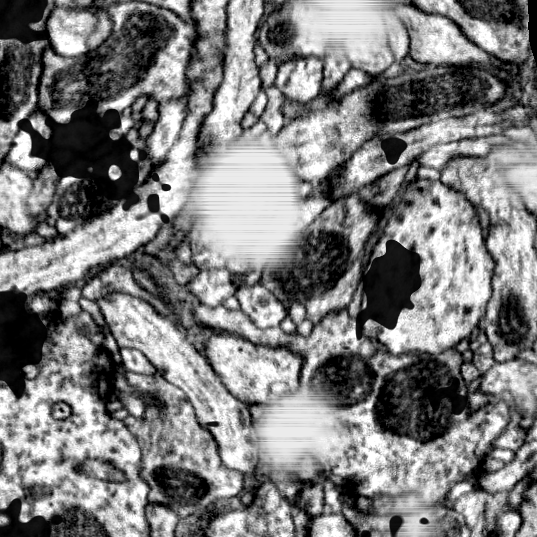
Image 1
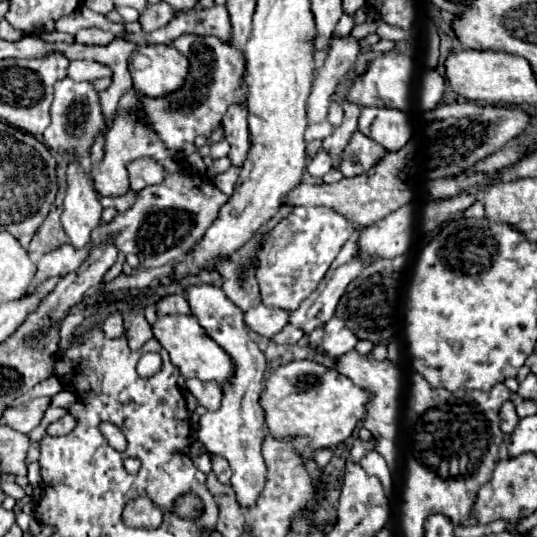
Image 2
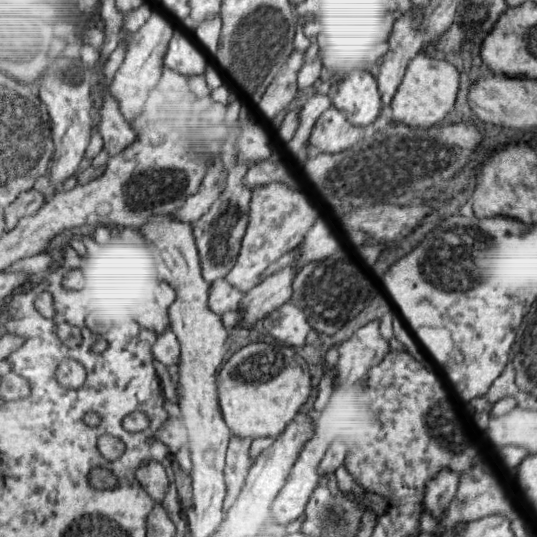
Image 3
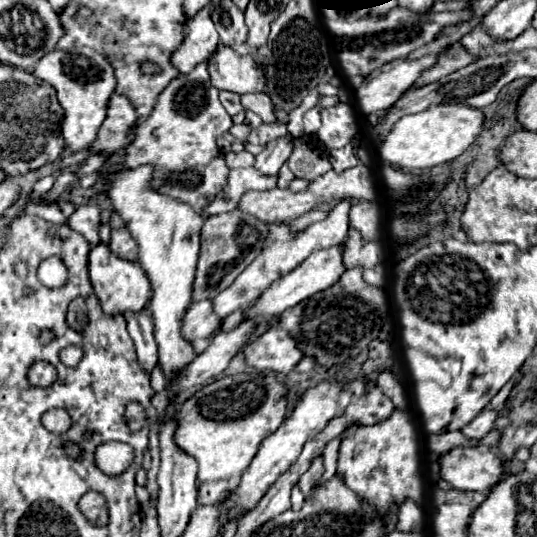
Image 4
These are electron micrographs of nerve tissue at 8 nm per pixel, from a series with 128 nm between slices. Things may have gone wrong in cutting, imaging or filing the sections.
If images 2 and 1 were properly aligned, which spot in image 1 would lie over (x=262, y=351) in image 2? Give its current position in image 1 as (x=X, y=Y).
(x=194, y=317)

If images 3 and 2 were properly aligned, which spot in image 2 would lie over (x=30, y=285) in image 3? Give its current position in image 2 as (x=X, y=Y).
(x=60, y=322)

